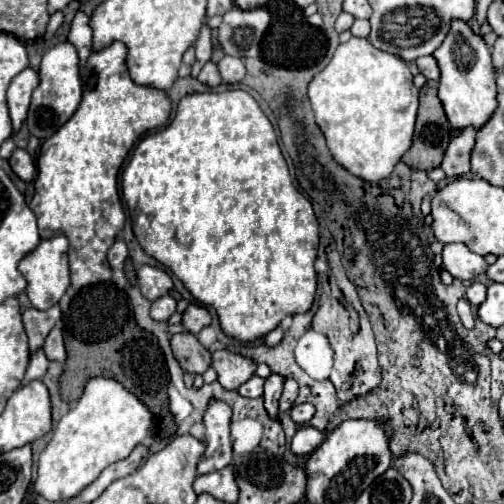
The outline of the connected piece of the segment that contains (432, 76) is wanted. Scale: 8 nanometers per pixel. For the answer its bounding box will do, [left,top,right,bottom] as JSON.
[415,56,439,80]

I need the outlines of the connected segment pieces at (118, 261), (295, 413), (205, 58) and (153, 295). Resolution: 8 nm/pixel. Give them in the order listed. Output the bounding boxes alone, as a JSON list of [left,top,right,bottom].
[[107,240,127,270],[291,404,315,424],[191,26,213,78],[137,266,173,302]]

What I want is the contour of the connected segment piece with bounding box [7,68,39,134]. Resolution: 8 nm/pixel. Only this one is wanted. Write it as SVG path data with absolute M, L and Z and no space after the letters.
M25 68L21 74L17 74L11 80L11 86L7 90L7 108L9 108L9 116L11 116L13 134L19 132L23 120L27 118L31 92L37 86L39 86L39 74L35 70L31 70L31 68Z

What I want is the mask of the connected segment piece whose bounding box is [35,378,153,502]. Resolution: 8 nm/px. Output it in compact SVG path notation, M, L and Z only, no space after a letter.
M91 378L77 404L59 420L49 444L39 456L35 490L49 502L69 500L89 486L109 466L131 454L151 430L151 412L117 380Z

